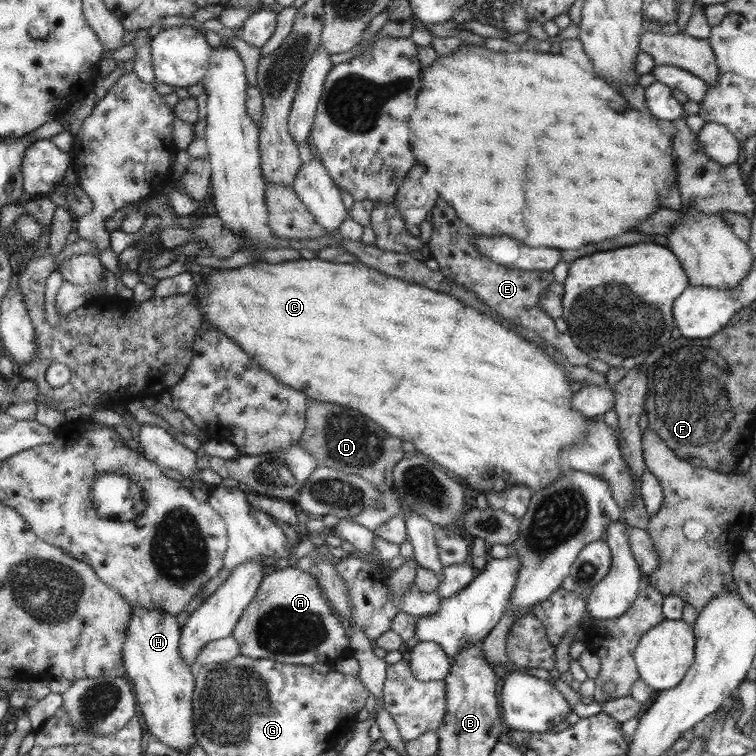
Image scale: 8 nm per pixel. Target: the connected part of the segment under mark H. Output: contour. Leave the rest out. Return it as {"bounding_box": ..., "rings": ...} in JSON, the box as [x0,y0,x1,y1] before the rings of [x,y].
{"bounding_box":[122,606,195,754],"rings":[[[131,606],[122,658],[127,678],[133,683],[136,700],[148,736],[185,754],[194,745],[192,695],[195,678],[180,654],[180,626],[174,616],[156,608]]]}

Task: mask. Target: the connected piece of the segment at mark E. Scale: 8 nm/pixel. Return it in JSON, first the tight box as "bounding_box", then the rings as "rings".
{"bounding_box":[425,200,590,366],"rings":[[[437,200],[431,210],[432,233],[425,244],[429,257],[438,264],[440,273],[455,284],[472,292],[483,305],[493,309],[505,324],[519,325],[534,330],[546,343],[554,346],[573,366],[586,366],[590,356],[581,352],[569,336],[555,329],[553,320],[537,306],[542,290],[555,280],[551,271],[526,271],[515,267],[504,267],[481,255],[472,245],[475,233],[471,232],[461,220],[457,220],[453,208],[447,202]]]}

